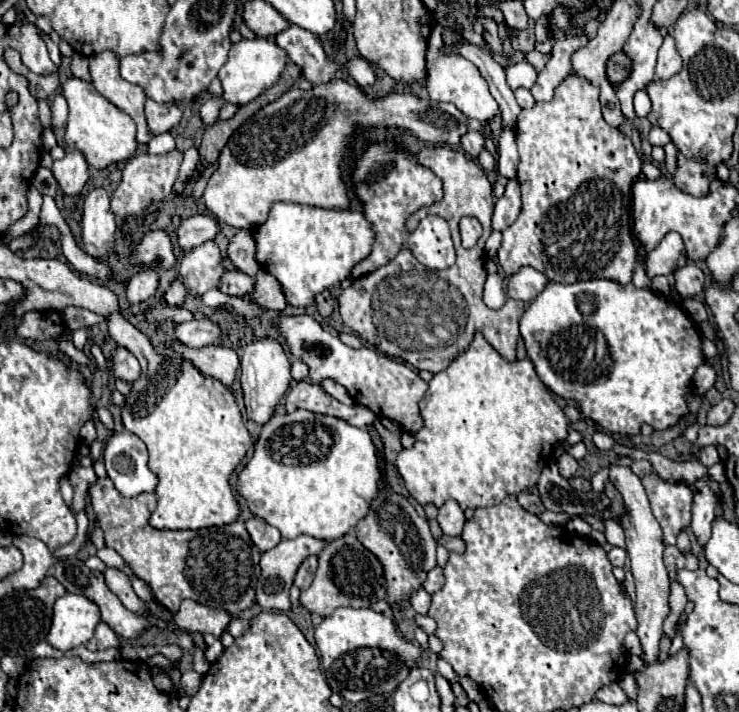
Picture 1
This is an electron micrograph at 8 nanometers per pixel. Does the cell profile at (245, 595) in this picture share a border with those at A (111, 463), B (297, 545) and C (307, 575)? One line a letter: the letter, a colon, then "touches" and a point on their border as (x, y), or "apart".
A: touches (123, 494)
B: touches (258, 577)
C: apart

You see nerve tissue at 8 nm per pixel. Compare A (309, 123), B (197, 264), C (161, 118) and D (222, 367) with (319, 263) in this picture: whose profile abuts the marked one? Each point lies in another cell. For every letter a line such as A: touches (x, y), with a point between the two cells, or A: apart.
A: touches (300, 204)
B: apart
C: apart
D: apart

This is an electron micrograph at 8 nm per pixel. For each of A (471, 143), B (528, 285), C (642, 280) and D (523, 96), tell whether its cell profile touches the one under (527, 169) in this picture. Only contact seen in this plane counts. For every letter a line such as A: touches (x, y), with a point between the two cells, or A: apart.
A: apart
B: touches (532, 268)
C: touches (633, 271)
D: touches (530, 107)

